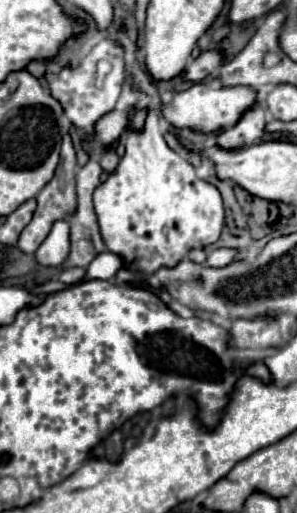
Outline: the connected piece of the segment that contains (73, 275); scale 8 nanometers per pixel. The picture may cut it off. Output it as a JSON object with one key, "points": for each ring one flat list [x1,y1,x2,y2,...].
{"points":[[67,268,67,270,63,270,63,272,59,274,59,282,63,282,63,284,69,286,69,284,81,282,83,276,85,276,85,270,83,270,83,268]]}

